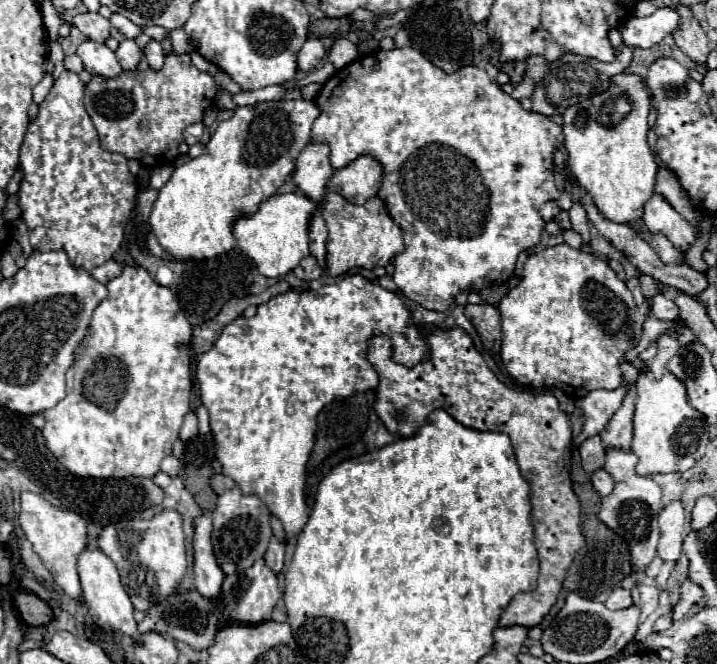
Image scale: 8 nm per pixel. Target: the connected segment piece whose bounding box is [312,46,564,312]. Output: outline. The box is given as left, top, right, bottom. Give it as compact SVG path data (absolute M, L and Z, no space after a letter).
M394 48L390 52L380 50L378 54L360 56L342 70L338 70L324 86L322 92L316 98L316 104L322 108L322 114L316 118L312 126L312 140L314 142L326 142L330 146L330 162L334 168L340 168L340 162L354 162L356 158L368 154L374 156L382 168L384 168L384 182L378 192L382 202L386 204L388 214L400 224L404 234L406 250L394 258L394 282L400 288L400 292L418 302L420 306L436 312L446 312L450 304L454 304L454 298L458 292L482 292L490 284L504 284L514 276L514 266L518 260L518 254L524 250L530 250L538 246L544 230L544 222L540 220L538 206L542 206L548 200L554 200L560 196L560 192L554 188L554 176L552 170L546 168L542 154L554 154L562 142L564 134L558 124L554 124L548 116L542 116L538 112L526 112L518 100L514 100L510 94L506 94L496 82L492 82L484 68L478 66L464 66L456 70L454 74L446 74L444 70L430 64L418 50L414 48Z

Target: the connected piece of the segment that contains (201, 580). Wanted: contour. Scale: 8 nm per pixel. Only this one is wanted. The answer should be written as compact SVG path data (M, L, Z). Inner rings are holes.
M200 514L194 518L194 584L196 590L204 596L220 594L220 582L224 580L224 572L216 566L210 532L212 532L212 518L208 514Z

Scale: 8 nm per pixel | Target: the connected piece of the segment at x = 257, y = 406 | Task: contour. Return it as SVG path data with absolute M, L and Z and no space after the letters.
M356 274L332 286L322 286L320 290L306 290L302 294L288 290L272 298L258 306L256 316L242 316L228 324L216 344L198 360L196 378L200 384L200 400L208 408L222 474L230 476L244 496L258 496L270 512L280 518L288 538L296 536L308 522L304 502L306 462L314 446L318 412L334 400L378 388L378 372L366 358L374 336L388 336L392 340L392 360L406 368L430 358L426 336L412 322L410 310L402 298Z

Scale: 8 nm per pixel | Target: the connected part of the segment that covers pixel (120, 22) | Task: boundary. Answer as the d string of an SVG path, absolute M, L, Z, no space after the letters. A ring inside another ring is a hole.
M112 14L110 16L110 22L112 22L112 36L116 40L126 40L126 38L136 38L142 30L130 22L128 18L124 18L122 14Z

